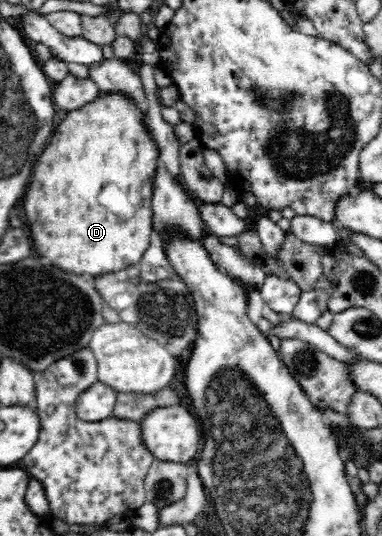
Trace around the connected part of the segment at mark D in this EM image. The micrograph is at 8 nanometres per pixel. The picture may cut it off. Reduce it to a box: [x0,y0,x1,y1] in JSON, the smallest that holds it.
[24,91,161,277]

